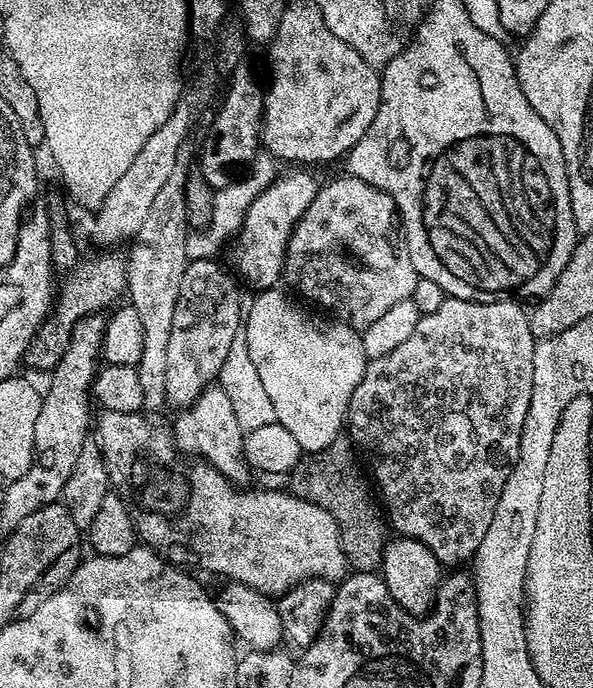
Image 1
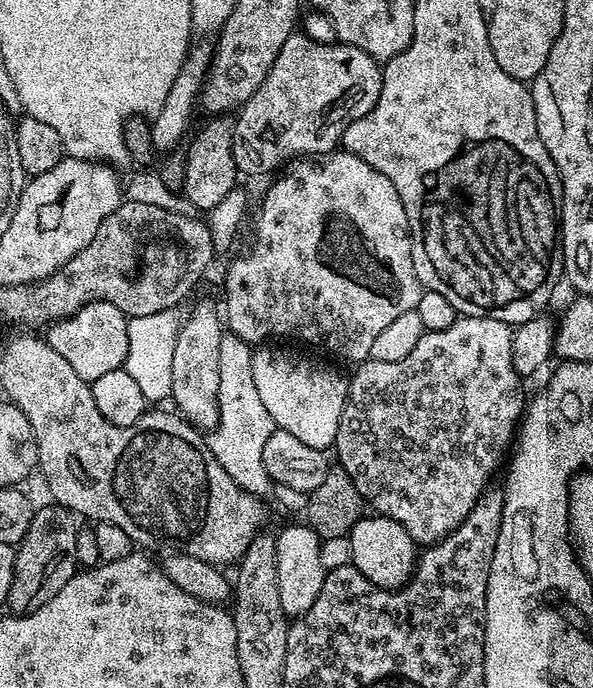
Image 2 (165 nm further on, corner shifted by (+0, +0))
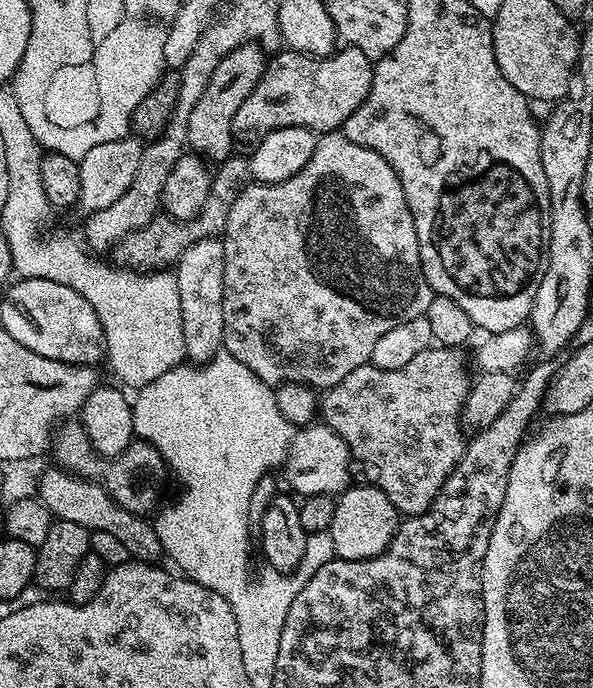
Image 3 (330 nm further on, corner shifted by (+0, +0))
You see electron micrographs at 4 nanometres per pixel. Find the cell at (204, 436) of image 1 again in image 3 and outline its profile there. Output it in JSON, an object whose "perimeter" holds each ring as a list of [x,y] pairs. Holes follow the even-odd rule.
{"perimeter":[[[213,238],[211,240],[199,240],[190,246],[190,250],[186,250],[186,254],[182,254],[182,258],[174,265],[174,271],[178,278],[178,302],[182,306],[182,338],[184,339],[184,351],[189,361],[195,362],[197,365],[208,363],[216,357],[217,352],[224,347],[224,319],[222,318],[222,294],[224,293],[224,242],[223,239]]]}

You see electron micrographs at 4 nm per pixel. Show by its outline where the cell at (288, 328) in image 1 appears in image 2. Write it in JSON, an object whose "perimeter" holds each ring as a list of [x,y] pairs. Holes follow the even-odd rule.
{"perimeter":[[[260,346],[253,351],[252,369],[254,386],[273,425],[286,430],[286,434],[294,434],[294,438],[298,438],[298,442],[306,442],[306,446],[331,449],[336,443],[342,410],[348,401],[349,377],[328,364],[299,356],[288,348],[264,347],[268,346]]]}

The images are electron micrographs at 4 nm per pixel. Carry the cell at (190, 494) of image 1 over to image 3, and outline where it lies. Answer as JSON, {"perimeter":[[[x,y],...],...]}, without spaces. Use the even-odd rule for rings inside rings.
{"perimeter":[[[68,422],[55,433],[55,452],[55,463],[65,472],[82,476],[86,480],[100,484],[105,491],[111,494],[114,502],[118,502],[118,506],[130,510],[136,516],[144,516],[148,514],[148,511],[151,513],[157,507],[156,484],[152,481],[152,471],[165,471],[166,465],[159,450],[153,444],[133,442],[120,456],[105,458],[92,449],[92,443],[89,442],[88,435],[84,433],[83,424]]]}

